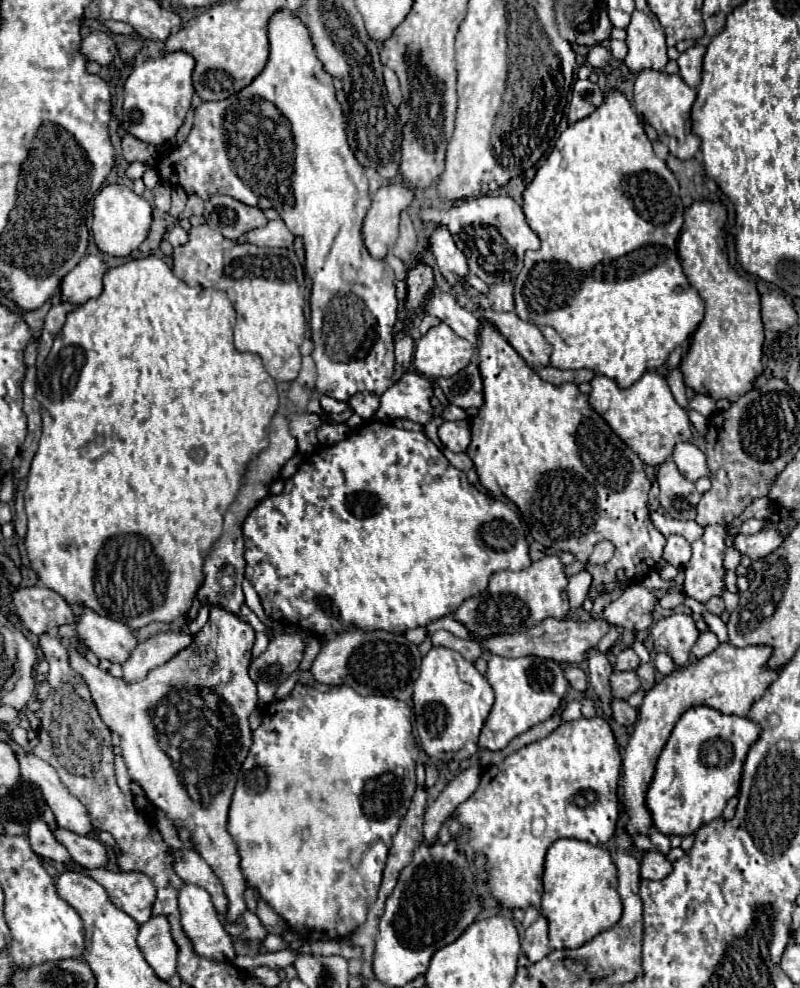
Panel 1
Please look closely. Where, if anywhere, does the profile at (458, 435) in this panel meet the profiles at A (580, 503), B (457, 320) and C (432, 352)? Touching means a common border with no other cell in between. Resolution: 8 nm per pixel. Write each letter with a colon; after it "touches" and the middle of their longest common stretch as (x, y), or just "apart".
A: touches (470, 435)
B: apart
C: apart

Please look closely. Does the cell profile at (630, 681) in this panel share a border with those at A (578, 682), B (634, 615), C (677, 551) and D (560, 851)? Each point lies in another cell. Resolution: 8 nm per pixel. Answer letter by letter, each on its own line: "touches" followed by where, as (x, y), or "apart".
A: apart
B: apart
C: apart
D: apart

